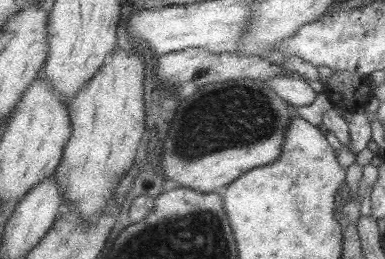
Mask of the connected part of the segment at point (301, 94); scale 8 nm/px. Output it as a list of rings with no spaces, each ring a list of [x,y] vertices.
[[[289,75],[271,77],[265,81],[265,84],[279,98],[297,107],[309,105],[318,94],[303,78]]]

